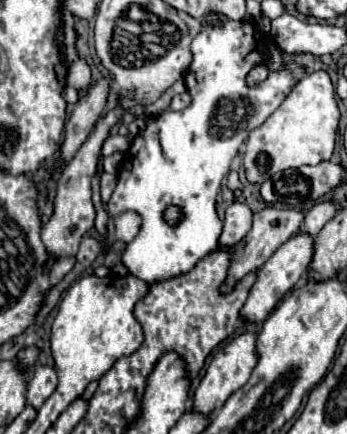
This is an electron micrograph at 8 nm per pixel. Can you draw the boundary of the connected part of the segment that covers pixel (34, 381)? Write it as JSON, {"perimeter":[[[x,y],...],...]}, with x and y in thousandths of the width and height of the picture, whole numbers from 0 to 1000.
{"perimeter":[[[107,843],[84,871],[78,885],[78,931],[89,931],[101,945],[124,935],[124,926],[153,908],[164,894],[164,862],[141,843]]]}

